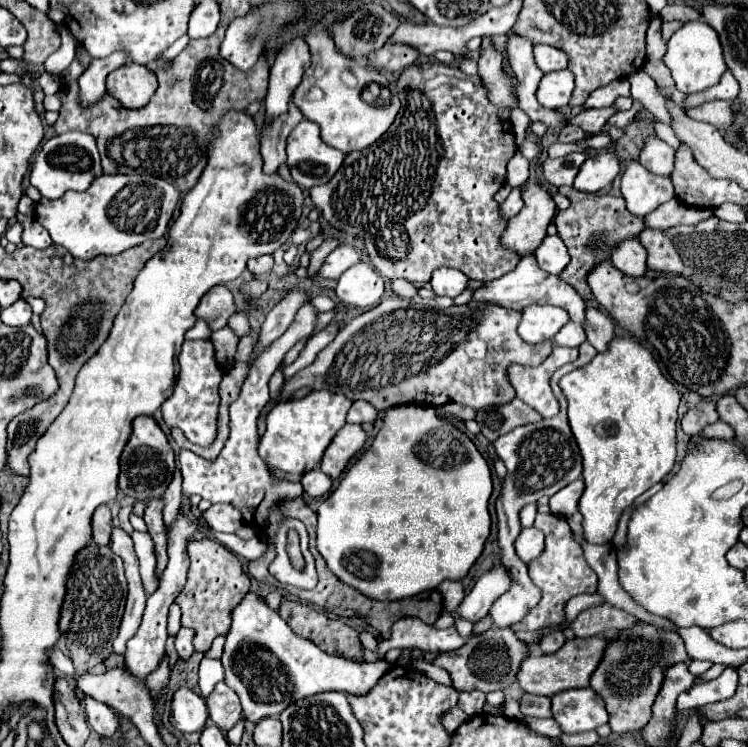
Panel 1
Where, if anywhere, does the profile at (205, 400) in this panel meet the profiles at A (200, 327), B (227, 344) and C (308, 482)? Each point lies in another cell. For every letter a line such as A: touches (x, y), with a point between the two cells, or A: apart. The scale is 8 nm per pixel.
A: touches (198, 338)
B: touches (215, 353)
C: apart

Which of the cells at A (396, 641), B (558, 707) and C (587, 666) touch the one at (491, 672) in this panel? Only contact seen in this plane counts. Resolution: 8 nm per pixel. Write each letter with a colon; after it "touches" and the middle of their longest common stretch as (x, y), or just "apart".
A: touches (451, 650)
B: apart
C: touches (518, 668)

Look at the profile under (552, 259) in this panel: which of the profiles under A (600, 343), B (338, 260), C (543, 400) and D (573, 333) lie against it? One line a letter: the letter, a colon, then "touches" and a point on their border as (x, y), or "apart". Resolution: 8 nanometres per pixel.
A: apart
B: apart
C: apart
D: touches (543, 269)

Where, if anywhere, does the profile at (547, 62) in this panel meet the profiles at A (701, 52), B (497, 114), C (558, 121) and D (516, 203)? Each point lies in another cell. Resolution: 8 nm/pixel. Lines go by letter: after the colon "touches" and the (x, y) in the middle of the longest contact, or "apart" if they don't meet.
A: apart
B: apart
C: touches (534, 60)
D: apart

